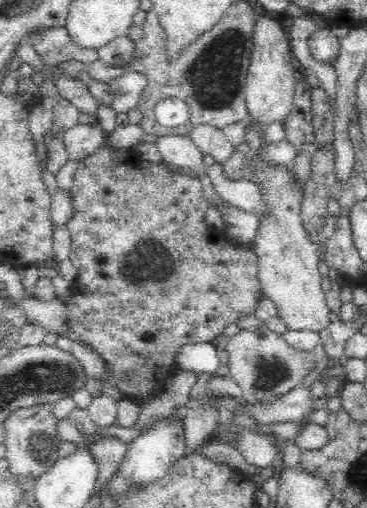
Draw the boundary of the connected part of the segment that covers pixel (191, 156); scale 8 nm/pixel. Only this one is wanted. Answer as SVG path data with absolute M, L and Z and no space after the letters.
M157 135L152 143L157 147L162 160L206 173L206 166L201 161L202 153L188 135Z

